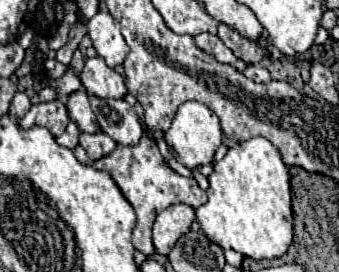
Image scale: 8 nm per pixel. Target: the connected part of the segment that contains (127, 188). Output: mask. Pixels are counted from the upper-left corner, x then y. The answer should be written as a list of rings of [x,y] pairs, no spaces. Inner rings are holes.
[[[144,136],[136,146],[118,144],[108,156],[102,156],[100,160],[96,160],[94,168],[108,172],[114,178],[114,182],[118,184],[118,188],[122,190],[122,194],[126,196],[126,200],[136,210],[138,222],[136,222],[136,228],[134,228],[132,244],[134,244],[136,250],[140,250],[146,256],[154,254],[152,236],[150,236],[152,224],[164,208],[168,208],[172,204],[188,204],[192,208],[206,204],[206,192],[198,186],[198,182],[194,178],[184,178],[184,176],[176,174],[168,164],[164,164],[164,158],[158,152],[156,142],[148,136]]]

